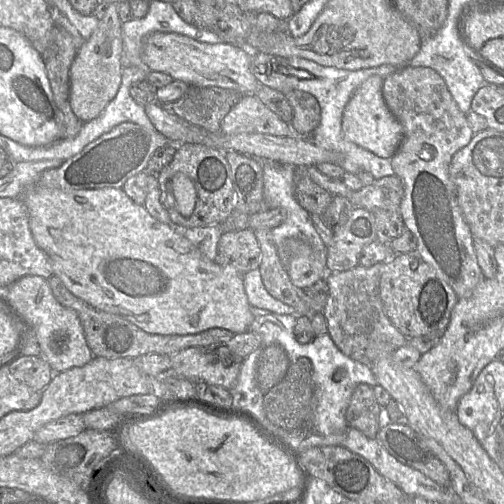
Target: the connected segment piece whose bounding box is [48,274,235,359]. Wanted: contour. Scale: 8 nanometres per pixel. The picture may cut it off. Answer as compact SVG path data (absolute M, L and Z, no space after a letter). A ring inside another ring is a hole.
M52 275L48 283L56 300L63 306L75 310L82 324L87 345L94 356L107 359L136 358L144 354L157 353L173 355L189 347L220 346L230 340L235 333L224 328L210 328L208 330L188 335L161 335L145 332L129 320L109 312L99 310L83 299L71 293L61 279Z

